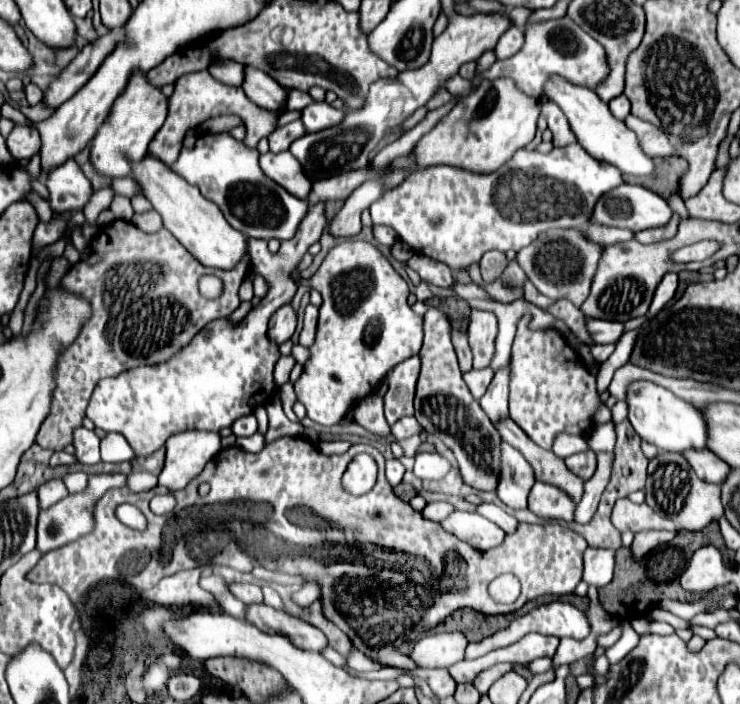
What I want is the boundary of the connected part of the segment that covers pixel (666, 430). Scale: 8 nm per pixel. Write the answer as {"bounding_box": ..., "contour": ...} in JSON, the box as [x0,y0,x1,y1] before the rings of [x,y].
{"bounding_box":[627,381,707,453],"contour":[[[637,381],[627,391],[629,403],[629,421],[641,439],[657,445],[661,451],[677,451],[685,453],[689,449],[701,451],[707,449],[707,425],[703,411],[695,405],[679,399],[669,389],[653,385],[649,381]]]}

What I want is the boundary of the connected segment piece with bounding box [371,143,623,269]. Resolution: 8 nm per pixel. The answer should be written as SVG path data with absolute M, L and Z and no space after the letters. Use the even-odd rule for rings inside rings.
M579 143L557 147L549 153L519 149L507 165L491 175L475 175L447 165L415 173L371 205L371 219L373 225L395 229L399 239L413 251L433 257L451 269L461 269L477 263L491 249L519 253L547 229L585 229L595 201L621 183L619 169L595 161ZM503 175L507 177L505 217L495 197Z

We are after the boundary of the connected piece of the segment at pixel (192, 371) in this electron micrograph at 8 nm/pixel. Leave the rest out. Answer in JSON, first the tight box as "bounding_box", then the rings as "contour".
{"bounding_box":[87,203,325,457],"contour":[[[321,203],[309,207],[295,237],[291,241],[283,241],[277,253],[267,249],[267,241],[249,239],[251,269],[269,285],[269,291],[259,305],[251,309],[239,325],[231,325],[223,319],[209,323],[199,337],[195,337],[167,363],[129,369],[119,377],[101,379],[87,407],[87,417],[95,423],[95,427],[107,433],[121,433],[135,449],[135,455],[147,457],[161,449],[175,433],[187,429],[217,433],[241,415],[253,413],[257,405],[267,403],[275,391],[273,367],[279,359],[277,345],[267,339],[267,323],[275,309],[293,299],[297,291],[293,273],[297,273],[307,249],[319,241],[325,221]]]}

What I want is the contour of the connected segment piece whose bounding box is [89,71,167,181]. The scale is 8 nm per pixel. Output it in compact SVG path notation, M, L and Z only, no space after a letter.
M135 71L127 85L127 91L115 101L107 121L97 129L95 139L91 141L91 165L93 169L113 181L131 175L131 163L141 161L147 155L147 147L155 133L161 129L167 117L167 97L161 95L157 87L151 87L143 73Z

